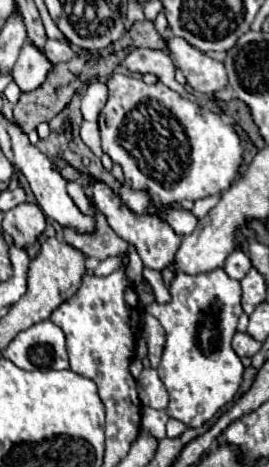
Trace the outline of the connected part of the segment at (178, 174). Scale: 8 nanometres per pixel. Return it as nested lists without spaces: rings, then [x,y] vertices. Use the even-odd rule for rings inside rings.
[[[115,73],[109,81],[107,81],[107,87],[109,87],[109,99],[107,99],[107,105],[103,107],[101,115],[99,115],[99,129],[101,129],[101,145],[103,145],[103,153],[107,153],[111,157],[113,163],[119,163],[123,167],[123,173],[125,173],[125,183],[135,189],[135,191],[145,191],[153,203],[159,203],[159,205],[173,205],[173,203],[181,203],[183,199],[189,199],[189,201],[197,201],[197,199],[203,199],[203,197],[209,197],[209,195],[217,195],[225,189],[229,189],[231,181],[237,177],[237,169],[243,161],[243,147],[241,147],[241,141],[233,129],[233,125],[225,123],[219,115],[203,109],[203,107],[197,107],[193,105],[191,101],[187,99],[181,99],[175,91],[171,91],[167,85],[163,85],[161,81],[157,81],[155,85],[147,85],[143,83],[141,79],[135,79],[135,77],[129,77],[129,75],[119,75]]]

